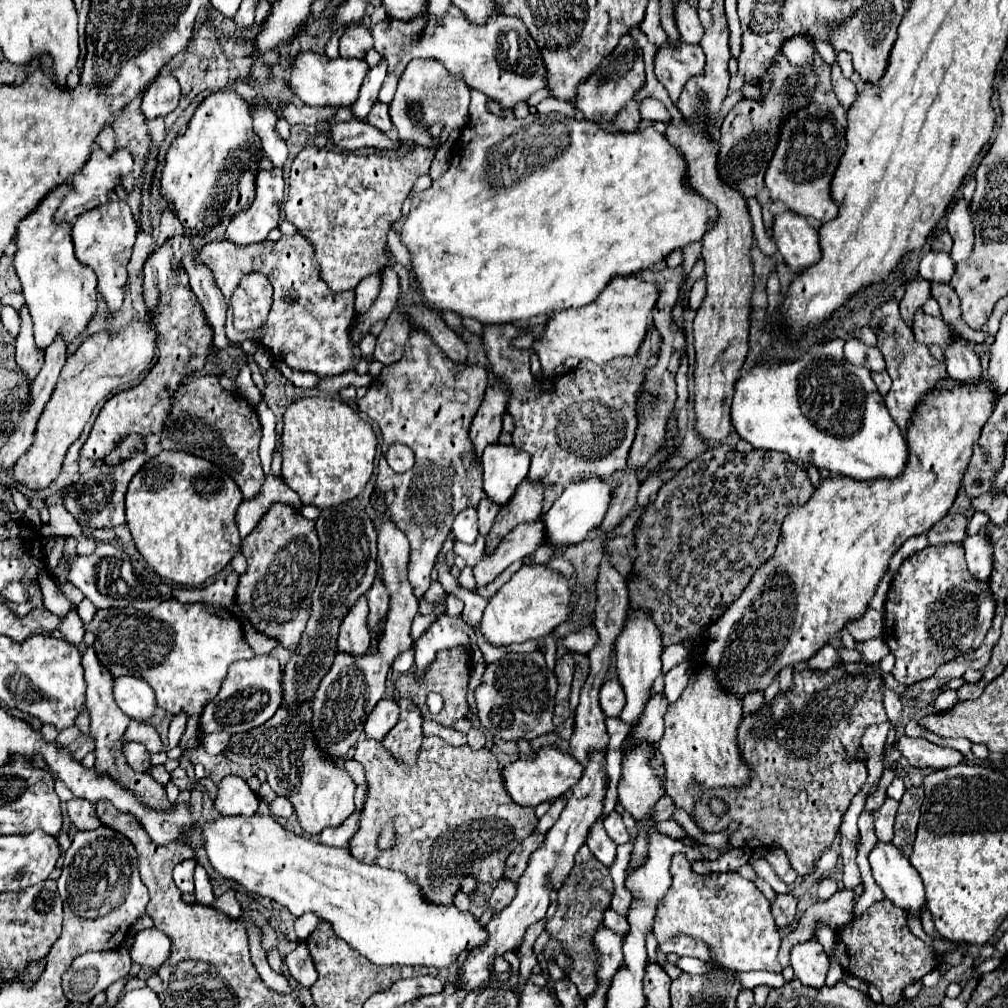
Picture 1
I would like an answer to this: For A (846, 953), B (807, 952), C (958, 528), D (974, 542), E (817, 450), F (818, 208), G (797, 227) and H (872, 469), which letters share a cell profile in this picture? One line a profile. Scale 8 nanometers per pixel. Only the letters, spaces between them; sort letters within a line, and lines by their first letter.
A
B
C
D
E H
F
G

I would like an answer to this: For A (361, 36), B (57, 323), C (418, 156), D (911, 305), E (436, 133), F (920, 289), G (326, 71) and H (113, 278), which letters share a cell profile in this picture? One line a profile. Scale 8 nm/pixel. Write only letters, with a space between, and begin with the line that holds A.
A
B
C
D F
E
G
H

